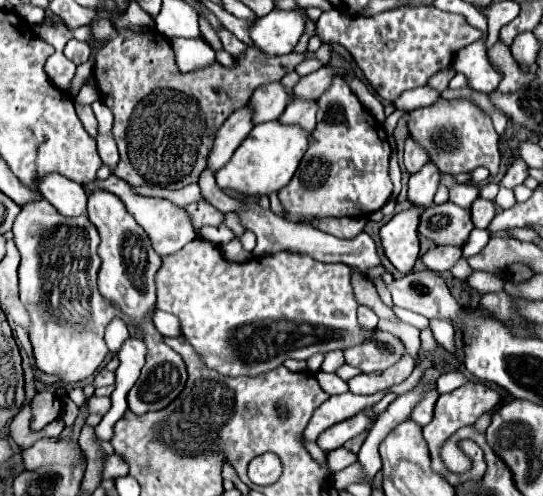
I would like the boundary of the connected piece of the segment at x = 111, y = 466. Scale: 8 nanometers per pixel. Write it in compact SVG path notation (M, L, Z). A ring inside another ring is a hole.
M112 453L112 455L106 459L106 463L104 463L104 471L102 471L102 475L104 475L104 479L108 479L108 477L124 477L124 475L128 475L128 465L126 465L124 457L120 457L118 453Z

